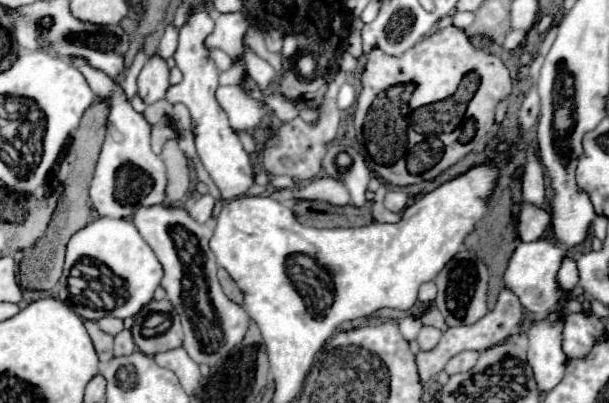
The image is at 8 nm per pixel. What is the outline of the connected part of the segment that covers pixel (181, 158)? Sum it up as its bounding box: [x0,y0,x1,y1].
[161,139,191,207]

